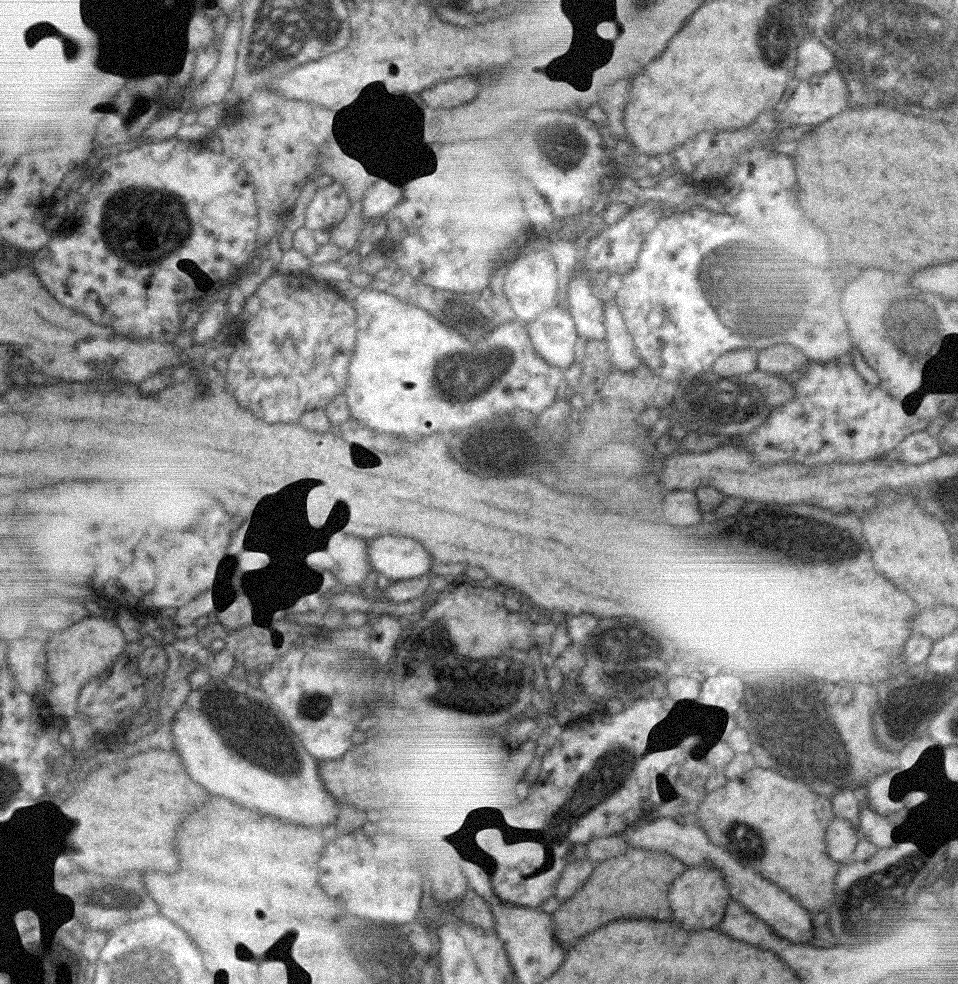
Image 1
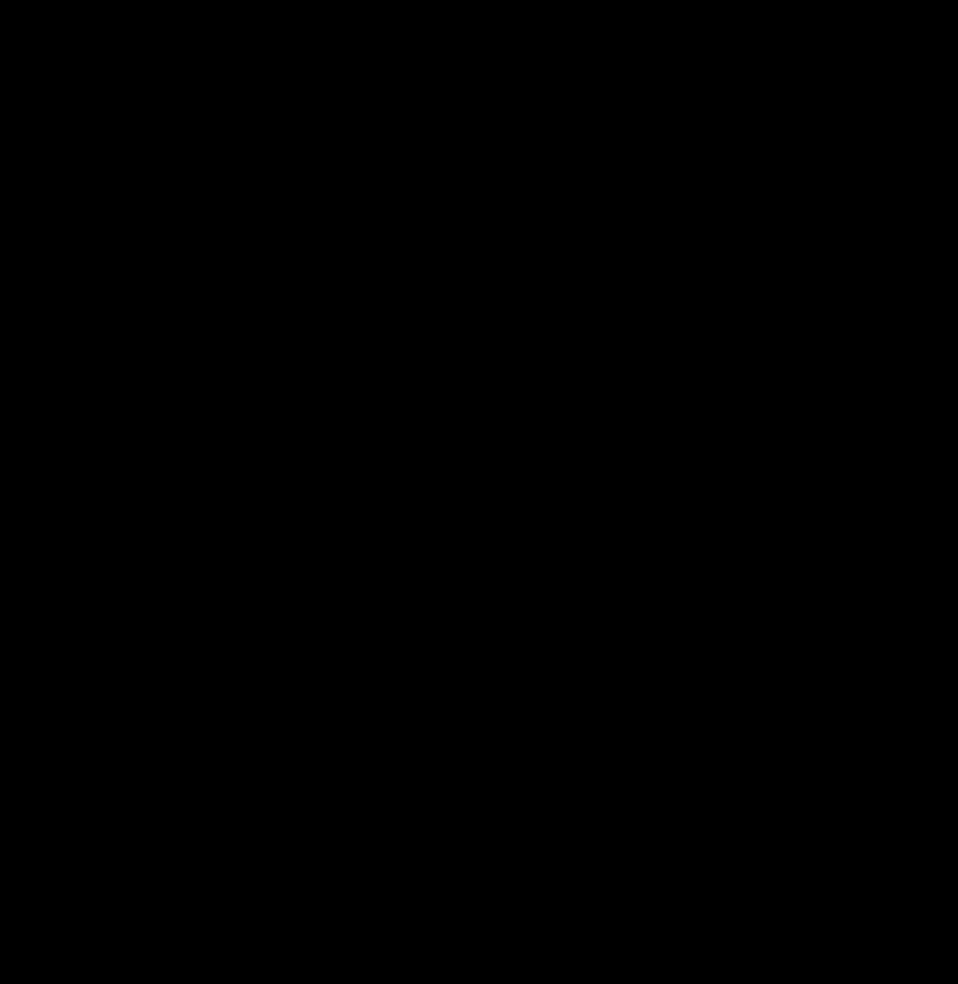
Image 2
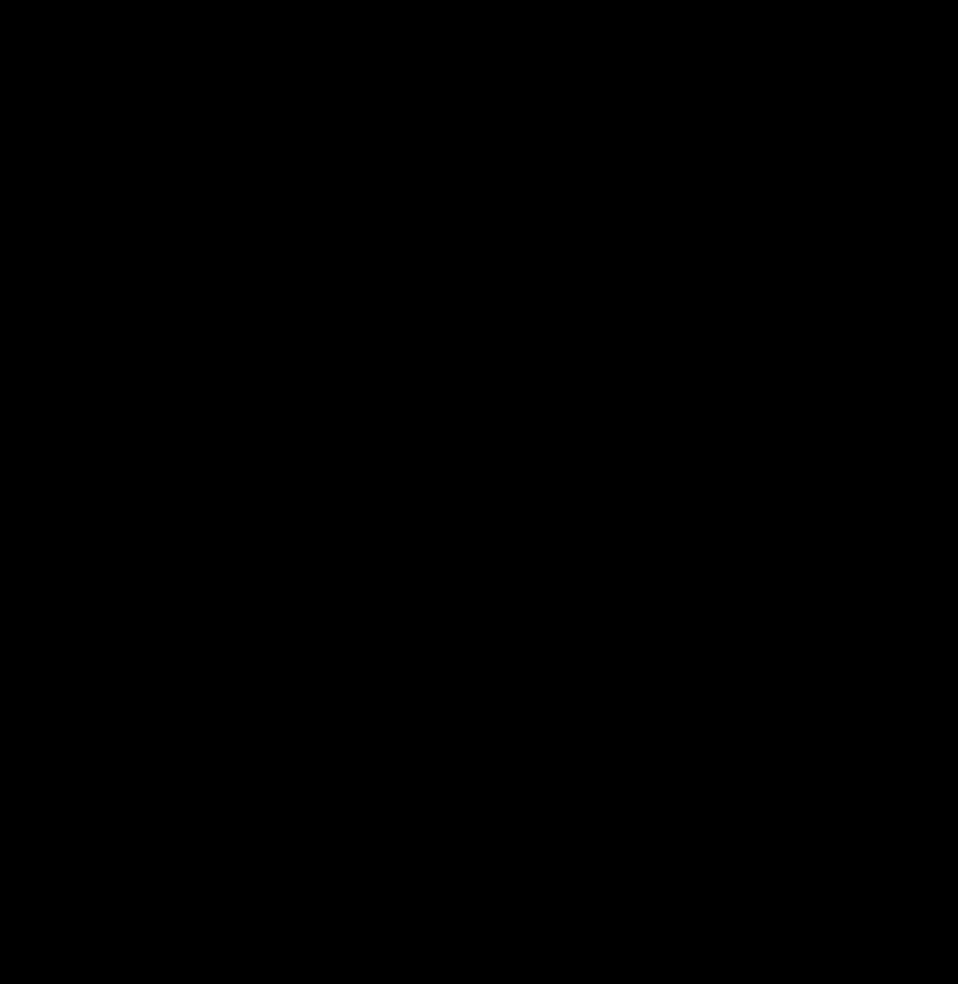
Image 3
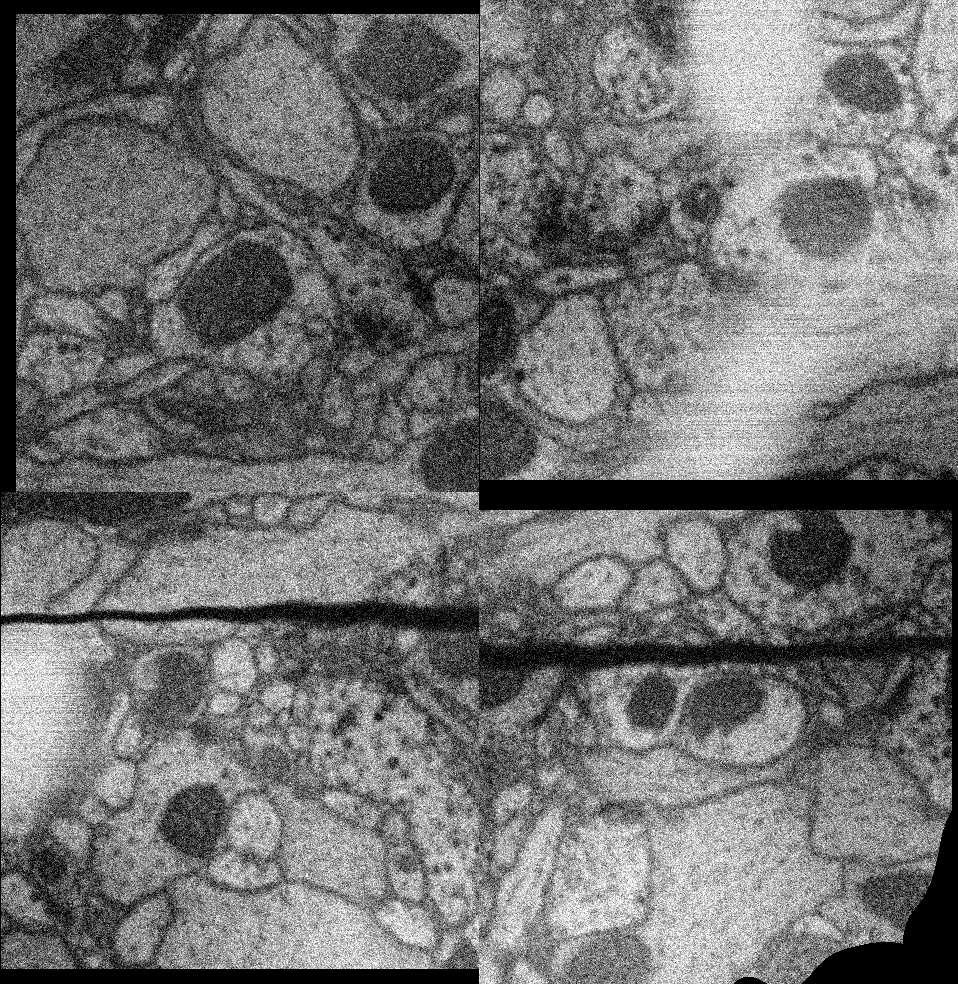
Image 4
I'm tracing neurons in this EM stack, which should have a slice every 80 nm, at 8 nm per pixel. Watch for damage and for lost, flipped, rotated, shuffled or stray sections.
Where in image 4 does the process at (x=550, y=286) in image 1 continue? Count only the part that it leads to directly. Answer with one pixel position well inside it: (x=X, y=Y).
(x=456, y=299)

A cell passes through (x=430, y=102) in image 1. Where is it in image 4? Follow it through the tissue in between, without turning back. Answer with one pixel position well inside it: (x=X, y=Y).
(x=504, y=90)

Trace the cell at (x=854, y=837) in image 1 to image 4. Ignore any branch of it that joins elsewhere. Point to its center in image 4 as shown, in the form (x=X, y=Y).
(x=115, y=785)

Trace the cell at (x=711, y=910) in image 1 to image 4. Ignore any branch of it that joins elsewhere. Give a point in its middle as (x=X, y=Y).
(x=255, y=830)

